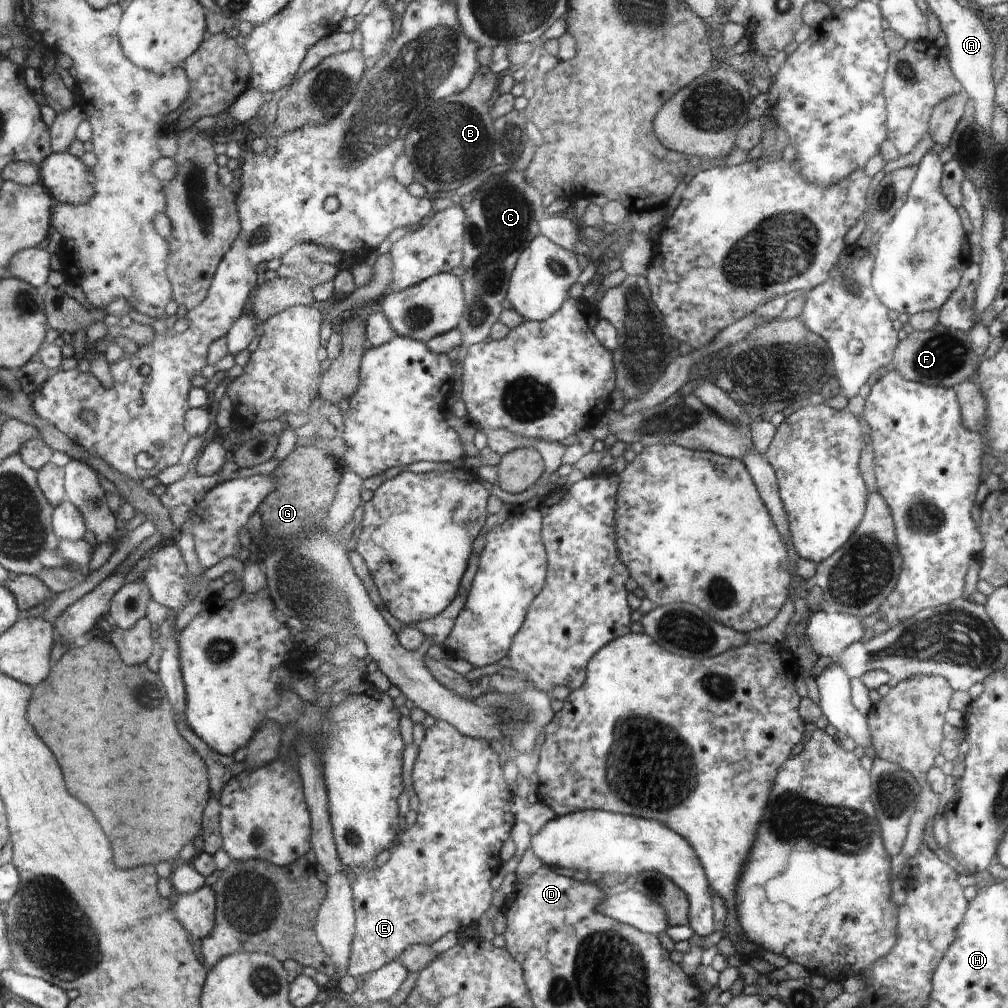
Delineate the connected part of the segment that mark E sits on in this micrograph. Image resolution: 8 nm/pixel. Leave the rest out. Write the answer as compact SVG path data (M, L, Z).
M436 721L434 725L425 730L424 740L419 744L418 755L412 771L413 788L418 796L420 806L417 811L416 824L405 829L400 839L400 844L396 845L396 850L391 852L388 862L380 870L371 869L369 872L355 875L354 882L350 883L353 907L355 910L355 931L351 944L351 955L349 956L349 965L347 974L352 978L364 976L368 972L378 971L385 964L396 961L406 948L412 945L432 945L439 938L442 938L448 932L456 932L462 928L473 926L474 922L490 909L490 900L492 900L492 888L490 888L490 878L498 873L500 868L500 848L504 840L510 836L510 830L514 826L514 814L510 810L510 794L504 776L502 776L502 766L498 768L498 756L492 752L490 743L485 740L473 739L461 733L459 729L448 724L446 721Z

